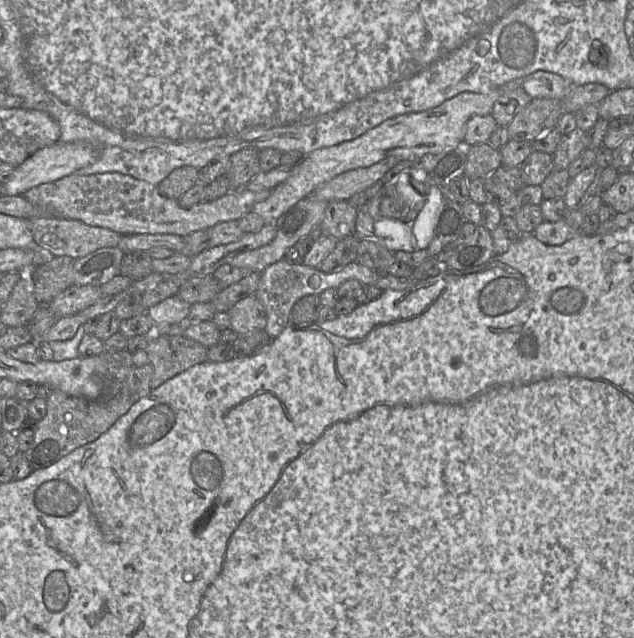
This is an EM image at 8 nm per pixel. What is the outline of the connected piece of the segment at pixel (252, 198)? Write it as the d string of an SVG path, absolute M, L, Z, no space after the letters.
M105 172L90 175L70 174L54 182L40 184L27 190L25 199L40 207L47 207L56 217L79 220L91 226L108 228L122 235L175 234L187 236L207 230L221 222L238 220L266 200L271 190L233 190L212 201L201 201L183 208L178 200L163 196L158 185L132 176Z

